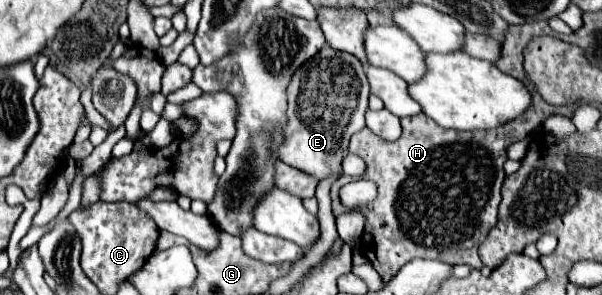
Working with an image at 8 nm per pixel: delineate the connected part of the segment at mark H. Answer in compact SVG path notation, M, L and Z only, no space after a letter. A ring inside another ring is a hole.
M545 20L523 26L509 26L509 34L505 34L503 56L497 62L497 68L523 80L533 94L531 108L505 126L485 132L457 132L441 128L437 122L419 114L413 118L401 118L403 134L395 142L377 138L369 128L363 128L351 136L349 152L359 154L367 162L363 178L377 184L377 198L363 208L367 216L363 242L367 244L367 252L373 252L365 256L381 274L381 278L393 278L399 268L413 258L433 258L481 268L477 248L487 232L497 224L497 206L501 202L501 186L505 180L503 164L507 162L507 148L513 142L529 136L549 116L563 114L571 118L573 114L573 108L569 106L553 108L547 104L541 94L537 94L535 86L527 80L521 52L525 44L539 34L554 34Z

